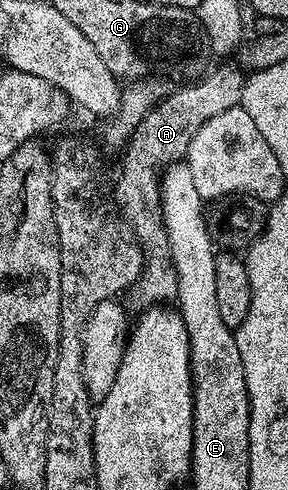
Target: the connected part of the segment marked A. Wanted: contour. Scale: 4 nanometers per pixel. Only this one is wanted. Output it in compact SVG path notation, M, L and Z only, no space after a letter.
M235 63L213 69L206 75L184 84L187 85L184 89L179 89L176 93L168 92L158 105L154 105L144 115L141 123L137 123L122 150L123 166L120 167L119 178L115 181L114 208L129 226L139 248L143 250L143 272L139 274L139 279L133 286L133 294L135 293L136 299L143 307L151 307L156 303L171 303L177 298L177 271L173 267L169 231L165 227L159 190L163 171L174 161L186 158L189 143L193 135L197 135L203 121L213 119L213 115L221 115L221 111L236 108L243 99L244 70Z

